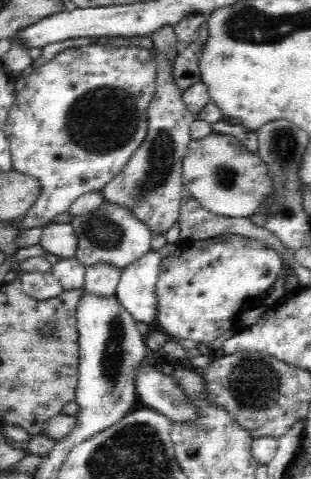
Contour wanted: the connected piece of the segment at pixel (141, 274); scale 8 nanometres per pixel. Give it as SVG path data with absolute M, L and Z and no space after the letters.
M151 250L123 268L115 295L119 304L137 323L145 323L151 330L160 329L156 321L155 285L161 260L161 255Z

